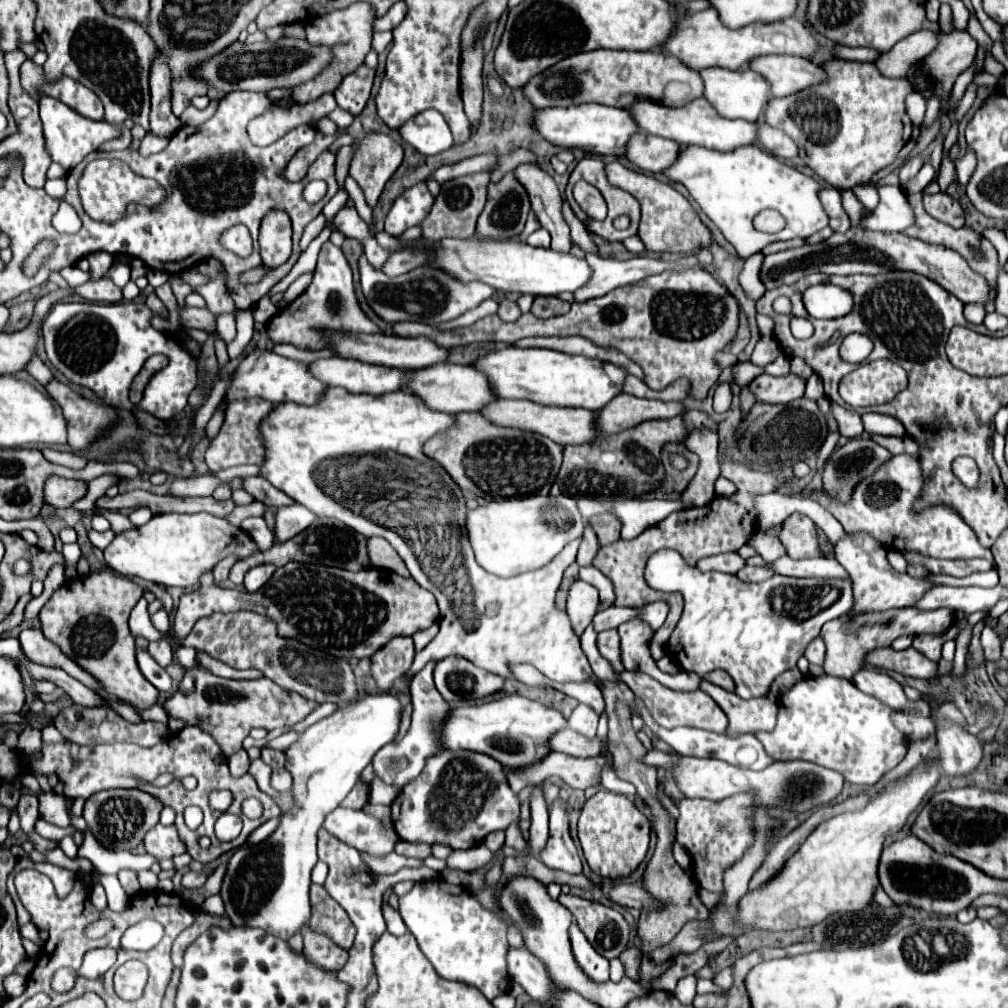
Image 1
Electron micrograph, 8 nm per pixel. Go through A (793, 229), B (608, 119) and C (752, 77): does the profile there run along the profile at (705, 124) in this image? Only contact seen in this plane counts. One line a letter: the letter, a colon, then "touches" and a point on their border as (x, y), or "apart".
A: touches (715, 149)
B: touches (633, 118)
C: touches (724, 116)

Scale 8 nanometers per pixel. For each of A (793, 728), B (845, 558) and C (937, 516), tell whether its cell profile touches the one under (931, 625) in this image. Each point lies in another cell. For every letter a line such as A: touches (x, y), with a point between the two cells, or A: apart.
A: touches (838, 677)
B: touches (879, 610)
C: apart

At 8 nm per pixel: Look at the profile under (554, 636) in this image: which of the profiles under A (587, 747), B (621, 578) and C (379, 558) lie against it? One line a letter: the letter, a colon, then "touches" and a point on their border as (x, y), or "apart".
A: apart
B: apart
C: touches (393, 550)

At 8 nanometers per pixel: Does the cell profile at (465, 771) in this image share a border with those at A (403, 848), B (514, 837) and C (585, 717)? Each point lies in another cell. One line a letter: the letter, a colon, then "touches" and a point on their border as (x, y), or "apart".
A: touches (421, 842)
B: touches (512, 822)
C: apart

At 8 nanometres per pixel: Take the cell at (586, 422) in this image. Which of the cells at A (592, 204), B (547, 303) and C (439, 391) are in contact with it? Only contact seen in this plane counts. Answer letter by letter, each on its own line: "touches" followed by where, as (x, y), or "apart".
A: apart
B: apart
C: touches (487, 404)

